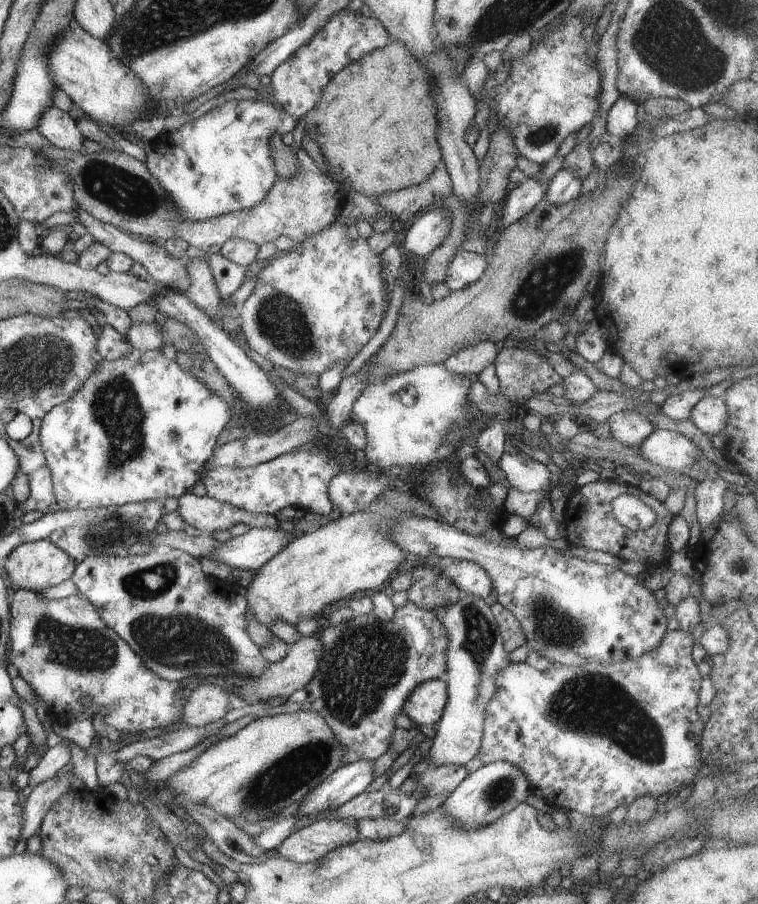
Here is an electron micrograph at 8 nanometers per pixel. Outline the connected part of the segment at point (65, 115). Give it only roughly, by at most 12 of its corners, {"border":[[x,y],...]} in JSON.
{"border":[[56,105],[35,128],[61,149],[84,151],[76,119]]}

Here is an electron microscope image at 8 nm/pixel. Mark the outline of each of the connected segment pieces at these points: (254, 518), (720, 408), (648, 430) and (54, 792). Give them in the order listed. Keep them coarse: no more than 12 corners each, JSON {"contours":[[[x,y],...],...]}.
{"contours":[[[188,492],[179,498],[186,523],[204,535],[235,524],[280,529],[276,516]],[[707,396],[690,419],[704,434],[716,436],[728,424],[724,398]],[[640,412],[607,417],[612,438],[637,448],[656,430]],[[74,772],[27,790],[21,840],[29,840],[50,806],[72,791]]]}

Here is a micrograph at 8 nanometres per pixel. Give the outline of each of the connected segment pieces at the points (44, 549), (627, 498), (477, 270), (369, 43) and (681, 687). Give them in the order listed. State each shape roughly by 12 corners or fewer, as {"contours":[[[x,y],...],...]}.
{"contours":[[[48,539],[23,543],[3,570],[19,589],[43,594],[77,563]],[[630,494],[614,498],[614,518],[631,531],[652,526],[652,507]],[[462,250],[450,260],[444,283],[464,290],[484,274],[484,255]],[[347,7],[270,74],[302,122],[328,82],[388,46],[379,19]],[[696,638],[494,676],[484,765],[608,817],[696,778]]]}

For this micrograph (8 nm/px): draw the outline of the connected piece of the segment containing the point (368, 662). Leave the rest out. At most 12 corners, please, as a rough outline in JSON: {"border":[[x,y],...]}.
{"border":[[408,600],[317,635],[316,674],[267,713],[318,712],[342,762],[376,761],[446,628]]}

